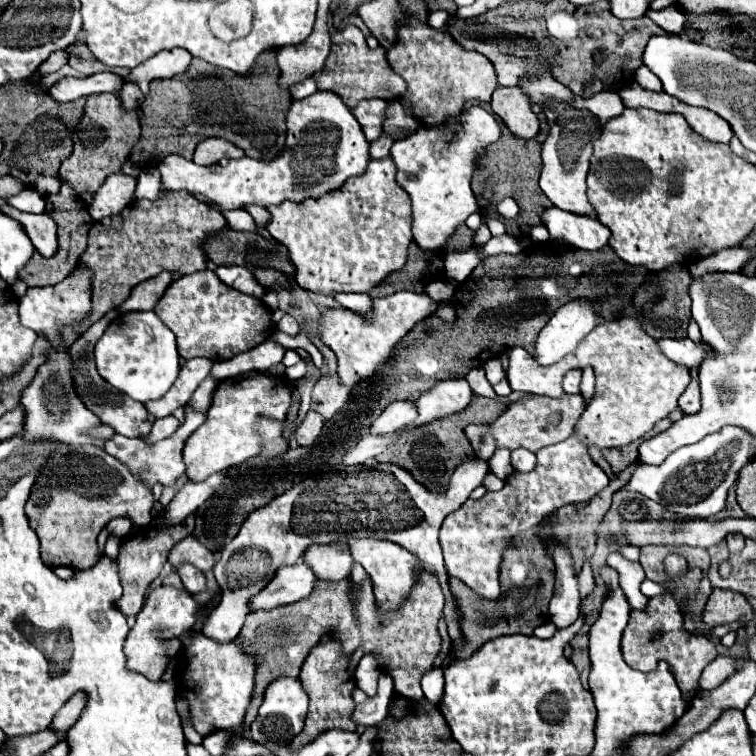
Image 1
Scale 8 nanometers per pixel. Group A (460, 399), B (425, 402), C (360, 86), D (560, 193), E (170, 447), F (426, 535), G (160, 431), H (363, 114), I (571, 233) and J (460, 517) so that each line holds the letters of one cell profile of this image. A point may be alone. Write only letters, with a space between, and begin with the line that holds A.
A B
C
D
E
F
G
H
I
J

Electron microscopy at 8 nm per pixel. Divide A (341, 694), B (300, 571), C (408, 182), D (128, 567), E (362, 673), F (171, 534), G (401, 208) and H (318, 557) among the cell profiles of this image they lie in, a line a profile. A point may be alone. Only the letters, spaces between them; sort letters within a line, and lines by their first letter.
A
B
C
D F
E
G
H

